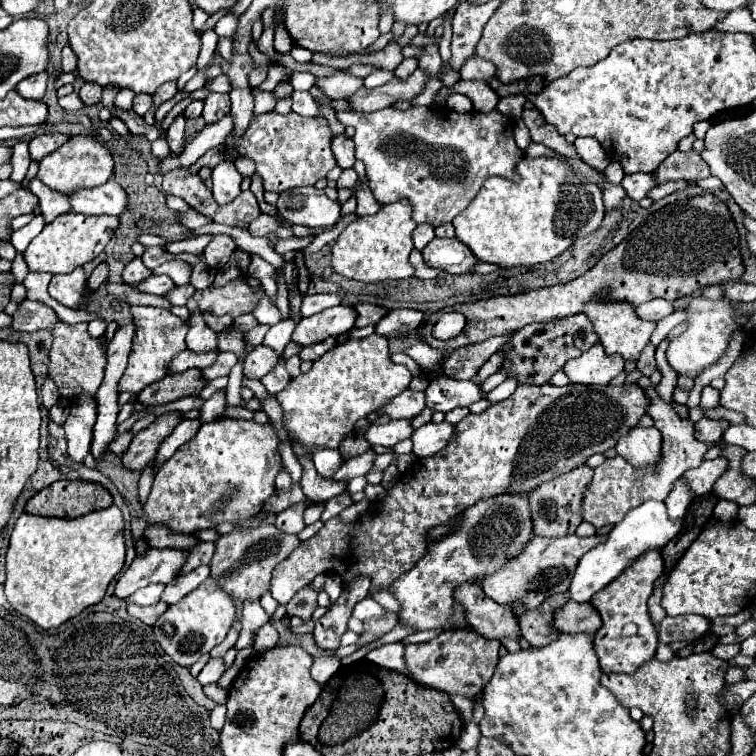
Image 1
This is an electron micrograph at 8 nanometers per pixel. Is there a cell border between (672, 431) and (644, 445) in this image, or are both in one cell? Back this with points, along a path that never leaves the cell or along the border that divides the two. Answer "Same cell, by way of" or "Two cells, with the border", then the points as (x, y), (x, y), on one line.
Two cells, with the border (618, 454), (638, 470), (646, 470), (648, 467), (653, 468), (661, 464), (663, 436), (659, 429), (654, 426)

